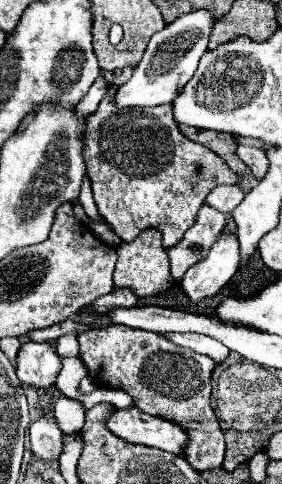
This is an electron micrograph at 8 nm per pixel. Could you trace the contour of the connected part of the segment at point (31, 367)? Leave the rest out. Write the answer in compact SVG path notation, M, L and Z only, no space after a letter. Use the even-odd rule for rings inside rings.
M28 341L18 351L16 373L24 385L50 389L60 373L60 357L50 343Z

